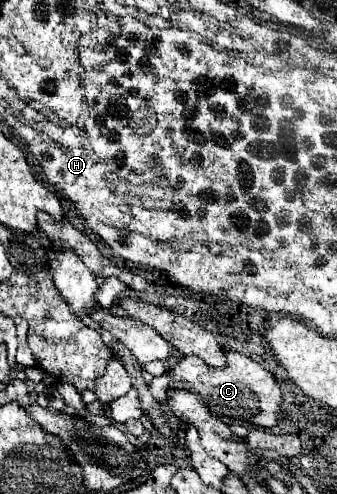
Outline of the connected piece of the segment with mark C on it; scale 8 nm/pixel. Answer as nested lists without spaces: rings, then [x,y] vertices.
[[[228,351],[226,353],[226,367],[224,369],[216,369],[206,365],[200,357],[184,357],[176,367],[170,369],[170,373],[164,373],[162,377],[156,377],[150,383],[152,395],[162,401],[164,393],[168,387],[174,387],[176,381],[188,381],[188,387],[198,393],[208,407],[222,417],[230,417],[230,419],[244,419],[252,425],[258,427],[274,427],[280,421],[280,409],[282,409],[282,393],[280,387],[276,383],[276,379],[262,369],[258,363],[254,363],[250,357],[236,353],[236,351]]]

